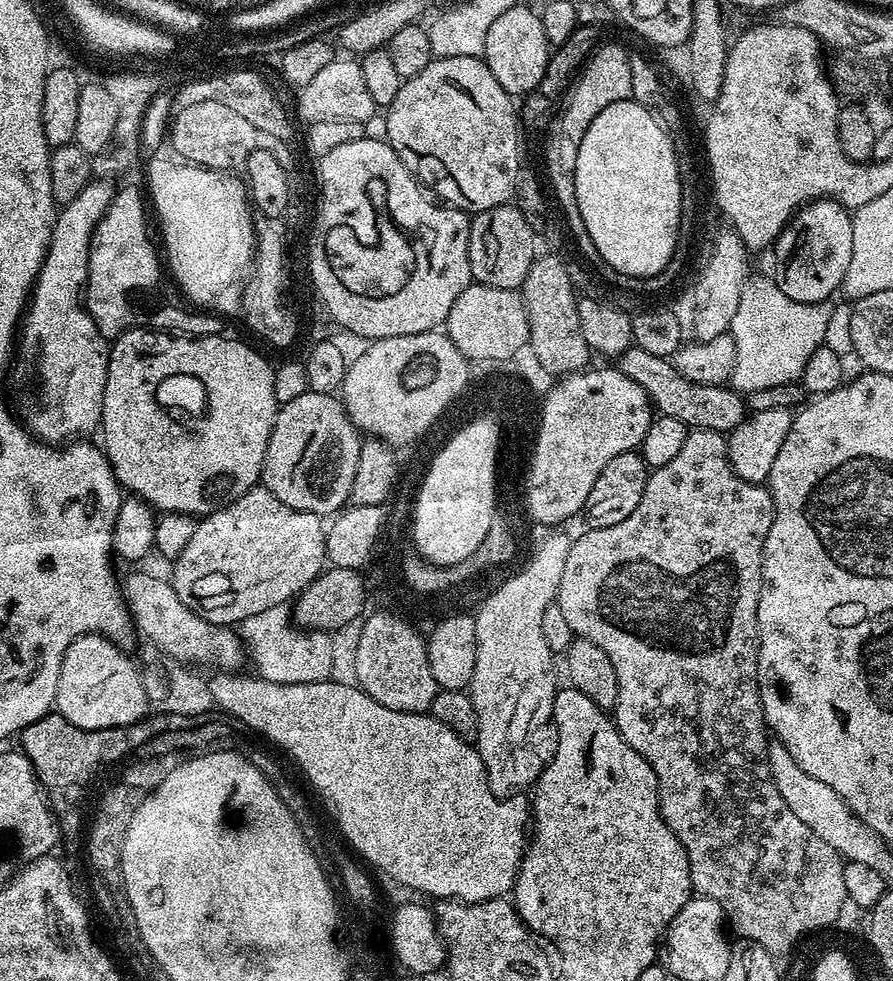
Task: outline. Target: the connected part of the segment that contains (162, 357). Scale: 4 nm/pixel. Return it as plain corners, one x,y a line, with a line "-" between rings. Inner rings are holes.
137,326
131,330
125,330
121,336
115,337
110,344
110,355
108,358
108,369
106,370
106,390
102,398
102,414
100,415
100,428
104,432
104,441
102,447
105,456
112,464
112,469
116,475
116,479
131,495
141,496
147,504
151,504
153,508
161,513
165,512
181,512
182,514
190,514
197,518
209,516
212,512
217,512
220,508
232,504
238,498
242,498
242,494
246,494
250,489
257,487
261,483
260,475
262,474
262,466
266,458
266,446
270,442
270,434
274,430
274,422
276,421
277,403
274,398
274,368
268,365
268,360
260,352
255,352
248,344
243,344
240,340
227,340
227,335
219,336
197,336
195,338
187,334
173,334
168,330
149,330
147,327
-
184,372
186,374
198,374
198,378
202,380
202,406
198,410
192,410
190,406
190,390
186,390
184,386
-
174,390
186,390
188,398
176,398
172,392
-
180,420
192,420
196,422
196,434
190,434
190,428
194,430
194,426
188,426
188,422

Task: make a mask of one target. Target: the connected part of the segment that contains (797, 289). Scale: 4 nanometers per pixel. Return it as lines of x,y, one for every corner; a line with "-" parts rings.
825,199
814,200
792,215
774,245
774,279
786,298
794,298
794,302
817,304
832,298
842,287
846,266
850,266
850,254
854,250
852,217
853,213
836,200

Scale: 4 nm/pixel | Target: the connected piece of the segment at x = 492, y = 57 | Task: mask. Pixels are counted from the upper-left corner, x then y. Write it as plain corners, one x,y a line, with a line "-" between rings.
517,2
490,26
490,31
486,33
486,46
482,59
488,65
490,74
494,74
494,78
498,78
498,86
502,86
502,90
506,90
508,95
513,98
523,98
529,92
533,92
535,88
543,85
549,55
550,45
546,38
546,30
542,30
539,11
535,7
527,8
524,2

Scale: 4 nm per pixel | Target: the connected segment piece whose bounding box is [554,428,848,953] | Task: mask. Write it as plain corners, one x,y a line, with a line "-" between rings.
693,428
688,433
686,443
678,455
666,466
649,471
646,490
638,506
627,518
622,518
618,526
609,528
588,528
577,540
568,546
566,566
562,566
562,578
558,582
555,604
562,610
570,630
579,639
594,642
598,650
606,650
610,666
618,678
618,698
614,709
614,723
631,748
638,750
642,758
654,770
660,795
660,813
670,826
670,830
682,842
682,850
690,862
692,891
697,896
714,898
722,906
727,927
741,940
749,940
762,946
767,952
774,953
788,949
788,945
800,936
804,929
824,924
836,914
836,909
845,911
848,895
846,885
842,882
842,870
845,861
834,850
805,826
786,806
768,765
769,733
764,723
764,711
760,701
758,686
758,633
756,615
764,561
764,543
766,534
774,522
774,502
772,494
764,484
751,484
732,469
728,461
728,442
723,432

